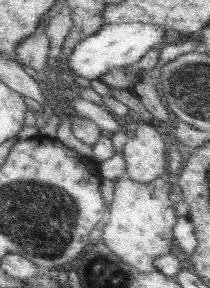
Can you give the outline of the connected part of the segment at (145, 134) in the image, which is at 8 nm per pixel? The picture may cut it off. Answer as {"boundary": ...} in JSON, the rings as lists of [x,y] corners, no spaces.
{"boundary":[[[138,122],[122,149],[128,177],[143,184],[159,178],[166,171],[165,150],[163,136],[155,128],[155,122]]]}

